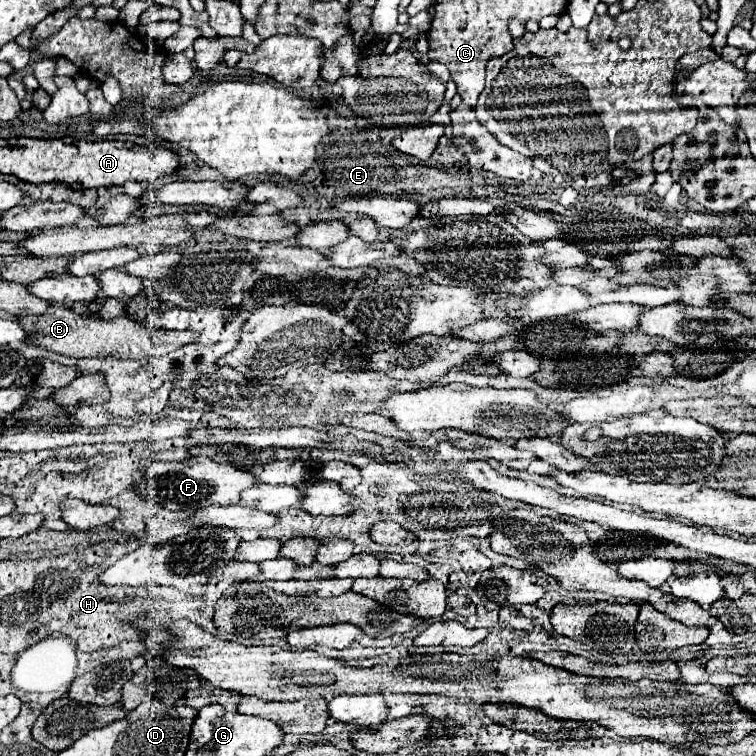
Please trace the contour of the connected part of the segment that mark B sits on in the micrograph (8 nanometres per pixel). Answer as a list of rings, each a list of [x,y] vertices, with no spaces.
[[[51,305],[41,315],[19,317],[19,325],[33,339],[35,347],[65,355],[65,357],[111,357],[111,359],[141,359],[141,357],[161,357],[173,349],[191,343],[197,335],[193,331],[167,331],[149,329],[127,317],[115,317],[109,321],[81,317],[63,305]]]

